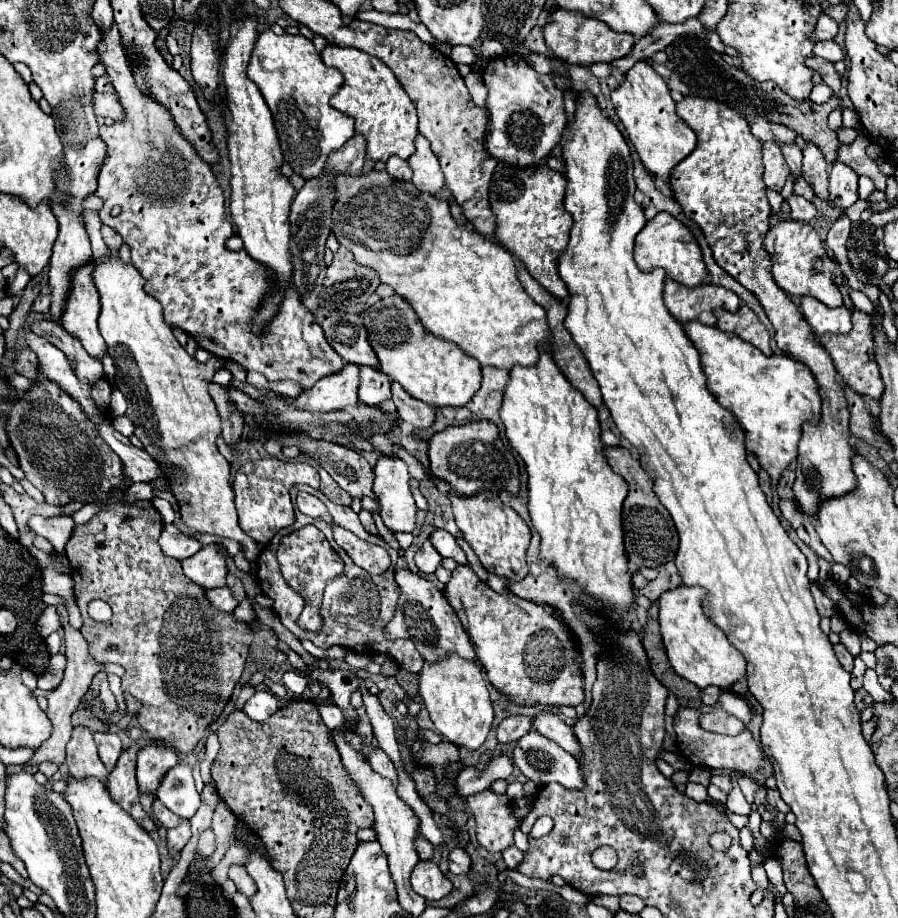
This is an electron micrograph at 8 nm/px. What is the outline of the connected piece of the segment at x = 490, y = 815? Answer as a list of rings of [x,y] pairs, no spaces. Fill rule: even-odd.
[[[486,789],[468,797],[468,805],[476,817],[476,837],[488,851],[504,851],[514,845],[514,831],[520,827],[520,819],[512,811],[512,801],[506,795],[496,795]]]

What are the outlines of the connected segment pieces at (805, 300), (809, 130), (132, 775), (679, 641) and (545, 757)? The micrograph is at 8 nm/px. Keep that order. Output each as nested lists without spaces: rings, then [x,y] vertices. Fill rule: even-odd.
[[[806,295],[806,297],[802,297],[800,307],[816,335],[824,335],[824,333],[838,335],[838,333],[848,333],[852,329],[852,319],[850,319],[852,311],[846,309],[844,305],[830,309],[824,303],[820,303],[818,299]]]
[[[696,35],[678,37],[664,51],[666,51],[668,61],[672,65],[672,71],[690,89],[692,95],[706,97],[706,99],[716,99],[720,103],[726,103],[726,105],[730,105],[732,109],[736,109],[740,115],[744,115],[748,119],[760,115],[766,121],[782,123],[782,125],[790,127],[792,131],[796,131],[798,135],[802,135],[806,141],[814,141],[820,147],[820,151],[824,153],[828,165],[832,165],[836,161],[840,141],[838,141],[836,133],[828,129],[828,115],[840,105],[840,99],[832,97],[830,101],[826,101],[822,105],[816,105],[810,99],[794,101],[784,91],[780,91],[776,87],[776,83],[770,83],[770,81],[760,83],[760,81],[752,79],[750,75],[746,75],[740,67],[728,65],[720,53],[712,51],[708,47],[708,43],[702,37],[696,37]]]
[[[130,743],[122,751],[116,767],[108,775],[108,791],[112,799],[140,823],[142,829],[152,833],[156,831],[156,825],[152,823],[152,819],[140,805],[140,793],[138,793],[138,783],[136,783],[136,755],[140,749],[142,745]]]
[[[680,585],[676,589],[668,589],[660,595],[660,631],[664,639],[664,647],[674,671],[698,685],[700,689],[708,685],[716,685],[720,689],[732,687],[738,679],[746,677],[746,659],[742,653],[730,645],[724,631],[714,627],[710,617],[704,613],[702,605],[706,599],[706,591],[702,587]]]
[[[530,731],[518,741],[514,755],[512,755],[512,761],[528,779],[532,779],[540,785],[546,785],[546,783],[552,783],[552,781],[560,783],[566,789],[582,789],[586,785],[578,761],[570,753],[562,751],[562,747],[558,747],[552,739],[546,739],[538,731]]]

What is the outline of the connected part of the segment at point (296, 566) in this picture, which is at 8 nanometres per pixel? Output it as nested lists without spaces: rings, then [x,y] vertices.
[[[306,525],[300,531],[294,531],[294,533],[286,535],[286,537],[282,537],[276,555],[278,555],[278,565],[280,565],[280,571],[282,571],[284,579],[296,591],[300,591],[302,597],[306,599],[306,607],[304,607],[304,611],[302,611],[302,615],[298,619],[298,625],[302,629],[308,629],[308,631],[322,629],[322,617],[318,615],[318,611],[320,611],[320,603],[322,603],[324,583],[342,573],[342,569],[344,569],[342,559],[330,547],[330,543],[326,541],[324,533],[318,531],[314,525]]]

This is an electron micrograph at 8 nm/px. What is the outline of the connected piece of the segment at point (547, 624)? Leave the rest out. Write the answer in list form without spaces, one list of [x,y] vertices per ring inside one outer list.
[[[458,565],[452,573],[444,589],[444,597],[456,611],[464,631],[470,635],[478,661],[484,665],[488,681],[494,685],[496,691],[506,695],[510,703],[520,707],[528,705],[552,705],[552,707],[578,707],[584,701],[582,693],[582,671],[578,663],[578,651],[574,639],[570,639],[570,631],[560,621],[556,611],[548,605],[536,605],[526,599],[518,599],[516,595],[500,595],[492,591],[486,583],[482,583],[470,565]]]

